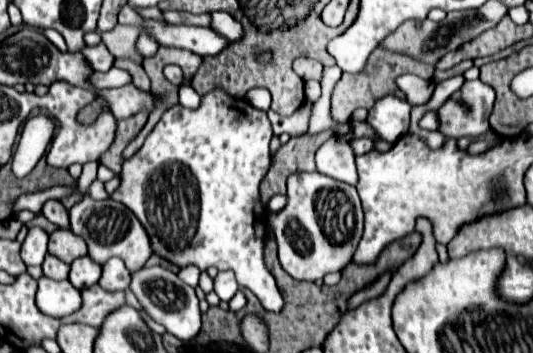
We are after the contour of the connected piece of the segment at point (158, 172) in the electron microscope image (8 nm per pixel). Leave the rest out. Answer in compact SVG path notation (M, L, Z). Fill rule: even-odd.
M215 88L201 98L199 108L187 110L181 104L175 104L161 116L143 146L129 160L123 160L119 188L111 198L123 202L137 214L151 238L155 254L167 258L179 268L195 264L199 270L207 270L207 266L233 270L239 286L249 288L261 300L265 310L281 310L283 298L277 290L275 278L263 262L267 213L259 202L259 184L271 164L271 136L273 130L263 110L257 110L245 98L233 98L225 90Z

